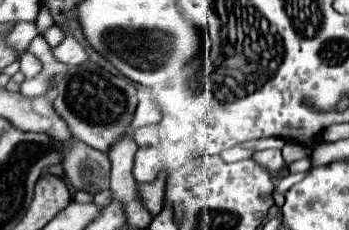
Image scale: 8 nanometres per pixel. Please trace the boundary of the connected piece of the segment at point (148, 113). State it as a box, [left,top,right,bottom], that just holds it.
[132,101,160,127]

